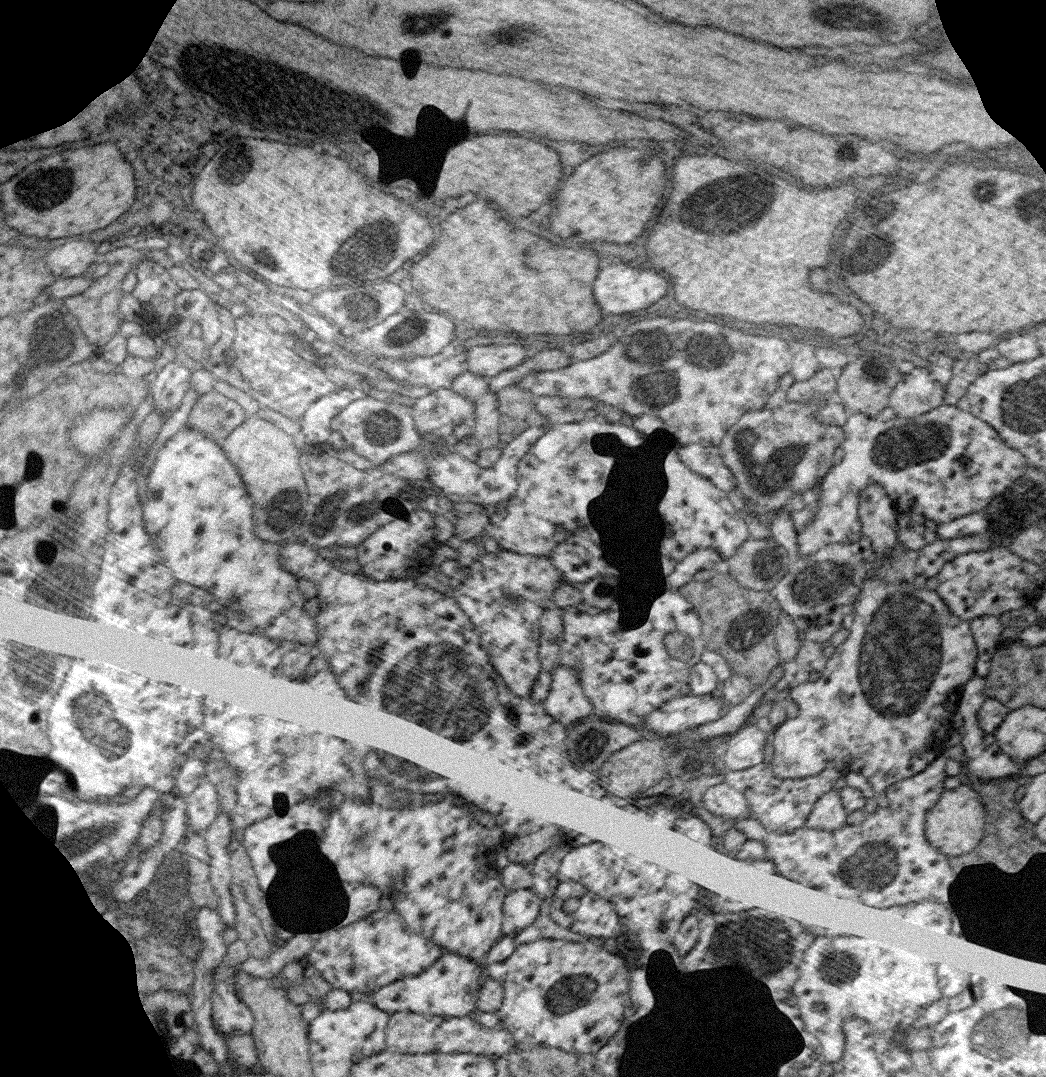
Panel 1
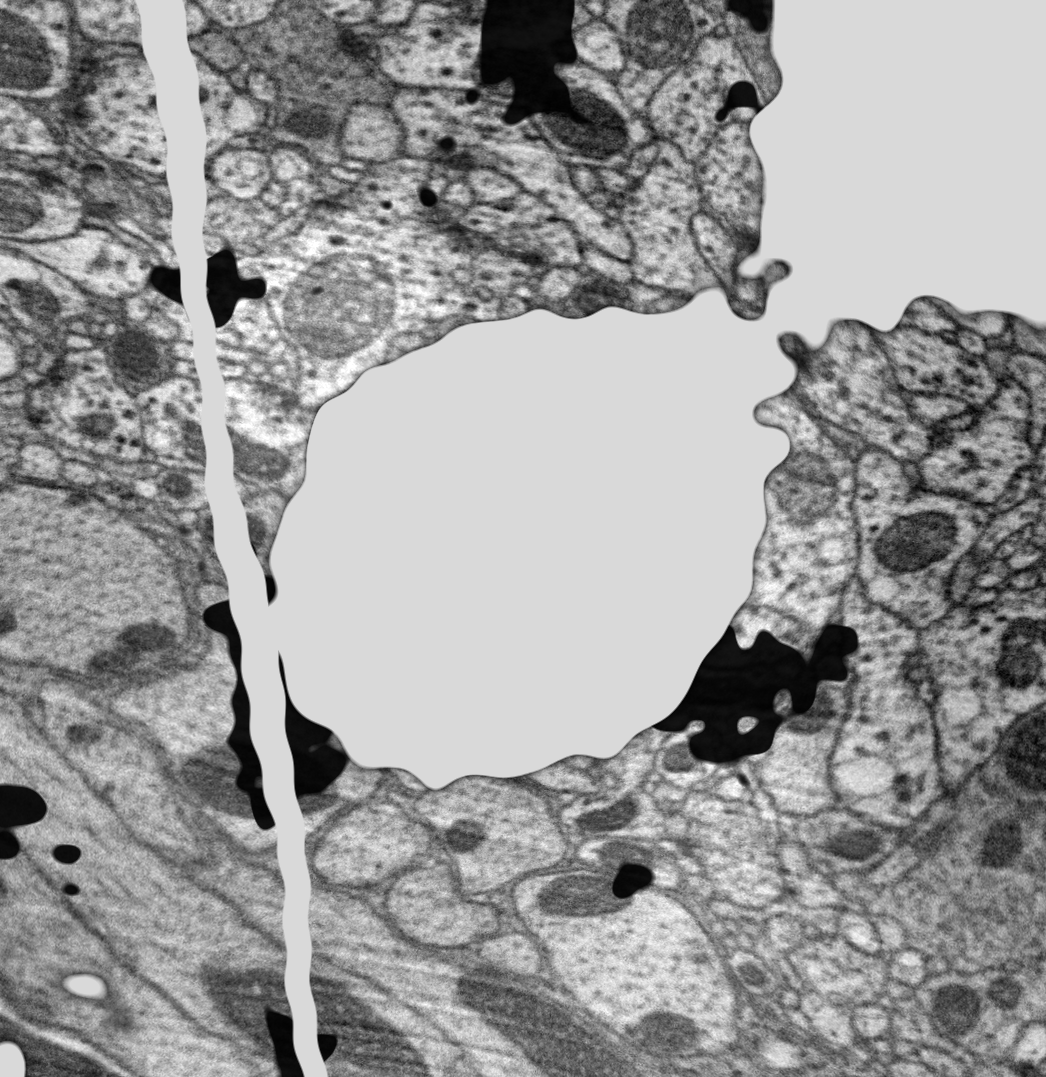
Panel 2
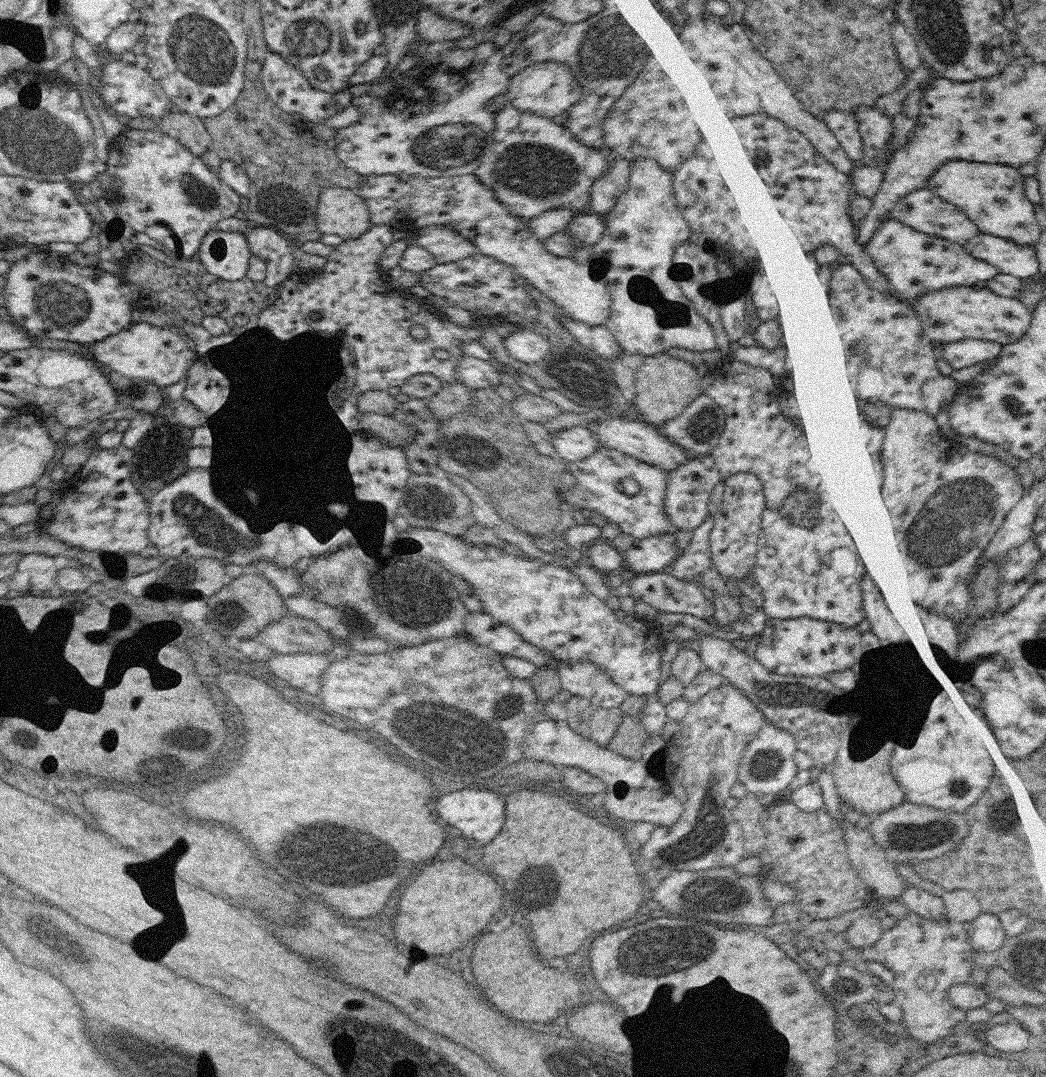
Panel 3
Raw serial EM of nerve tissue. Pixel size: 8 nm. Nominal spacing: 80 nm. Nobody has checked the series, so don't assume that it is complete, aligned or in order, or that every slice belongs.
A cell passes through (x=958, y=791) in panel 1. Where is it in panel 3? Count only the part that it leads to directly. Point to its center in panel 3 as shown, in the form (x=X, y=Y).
(x=343, y=211)

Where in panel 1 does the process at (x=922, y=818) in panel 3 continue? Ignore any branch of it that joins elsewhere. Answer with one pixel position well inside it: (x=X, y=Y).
(x=216, y=416)

